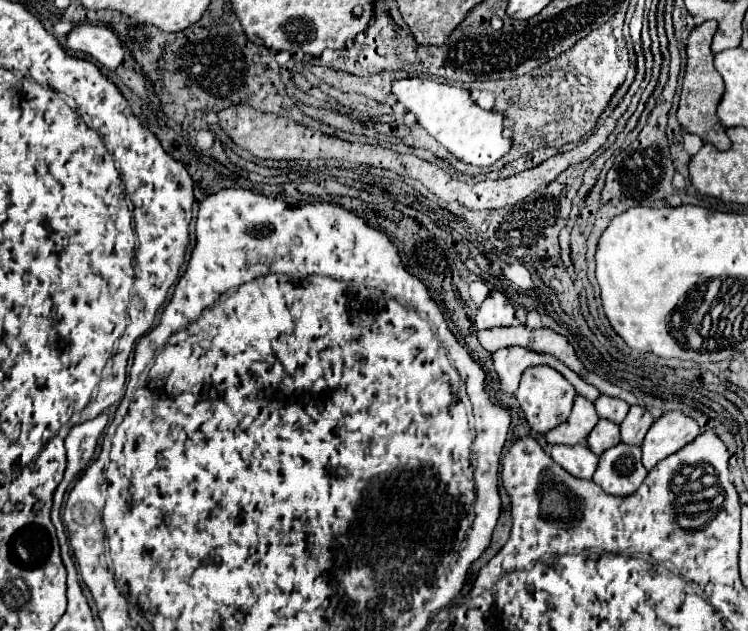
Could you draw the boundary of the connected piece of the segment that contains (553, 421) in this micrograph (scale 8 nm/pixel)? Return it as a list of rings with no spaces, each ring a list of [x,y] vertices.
[[[542,365],[526,369],[526,373],[522,375],[522,381],[520,381],[520,387],[516,391],[516,399],[520,403],[520,409],[526,415],[530,429],[540,435],[546,435],[550,429],[566,423],[566,419],[570,417],[570,411],[572,411],[574,397],[576,397],[574,387],[558,371],[554,371],[550,367],[542,367]]]

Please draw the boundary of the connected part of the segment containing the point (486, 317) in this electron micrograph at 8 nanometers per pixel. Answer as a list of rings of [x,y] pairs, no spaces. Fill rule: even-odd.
[[[494,291],[482,303],[476,315],[476,329],[494,329],[494,327],[510,327],[514,323],[514,307],[512,303],[500,293]]]

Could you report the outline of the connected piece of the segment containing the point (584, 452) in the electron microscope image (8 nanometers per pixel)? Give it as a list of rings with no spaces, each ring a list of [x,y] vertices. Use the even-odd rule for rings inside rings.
[[[554,445],[550,449],[550,457],[564,469],[568,471],[572,477],[578,479],[592,479],[594,469],[598,465],[598,457],[594,453],[590,453],[588,445]]]

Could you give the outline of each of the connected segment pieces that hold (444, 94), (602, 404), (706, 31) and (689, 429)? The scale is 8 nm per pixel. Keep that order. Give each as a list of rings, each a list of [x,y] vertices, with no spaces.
[[[398,79],[392,83],[392,93],[406,111],[416,115],[416,123],[424,127],[444,149],[458,161],[474,167],[490,167],[510,151],[510,139],[502,137],[504,117],[494,111],[480,109],[470,101],[468,91],[462,87],[440,85],[432,79]]]
[[[600,395],[598,401],[594,403],[596,405],[596,411],[602,419],[608,419],[612,423],[622,423],[630,405],[622,403],[620,399],[614,399],[614,397],[606,397],[606,395]]]
[[[704,21],[702,25],[694,27],[694,31],[688,37],[686,43],[686,69],[684,69],[684,81],[682,81],[682,93],[680,93],[680,105],[678,105],[678,121],[682,131],[694,133],[702,137],[704,143],[714,145],[718,151],[726,151],[730,147],[730,139],[724,133],[724,127],[720,125],[716,117],[716,105],[724,93],[724,81],[720,73],[714,69],[714,55],[710,51],[712,37],[716,33],[716,21]]]
[[[670,411],[662,415],[658,421],[654,421],[642,441],[642,465],[650,471],[656,463],[692,443],[698,435],[698,423],[684,413]]]

